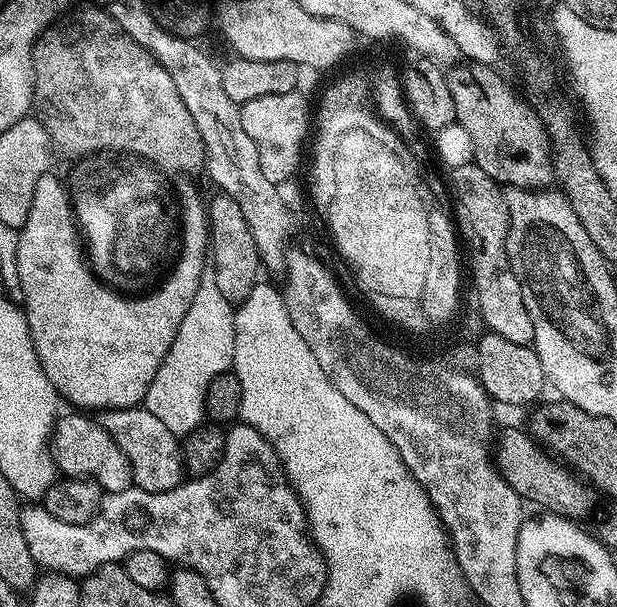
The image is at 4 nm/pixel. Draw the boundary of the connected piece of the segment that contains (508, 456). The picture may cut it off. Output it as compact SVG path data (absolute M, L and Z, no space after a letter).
M516 427L508 428L499 436L496 464L500 474L525 502L540 506L541 510L570 520L582 521L600 499L593 485L587 483L575 470L548 452L535 438Z

